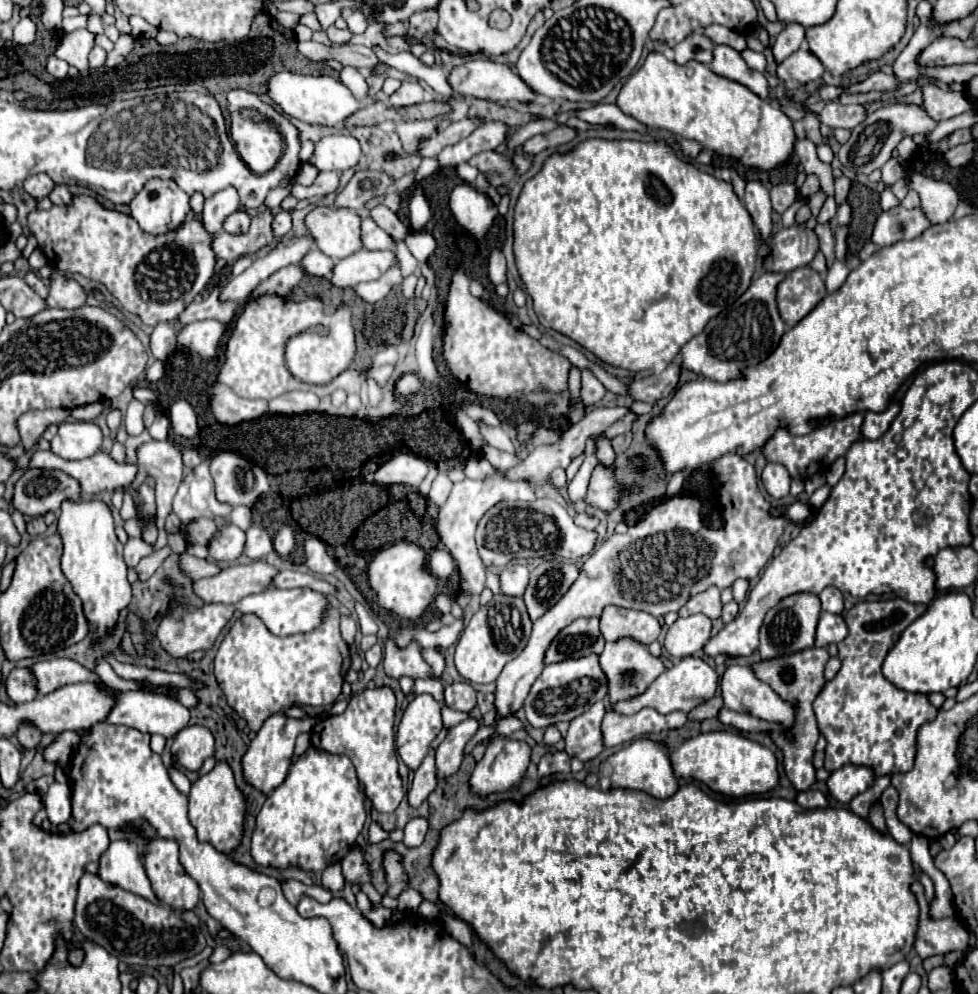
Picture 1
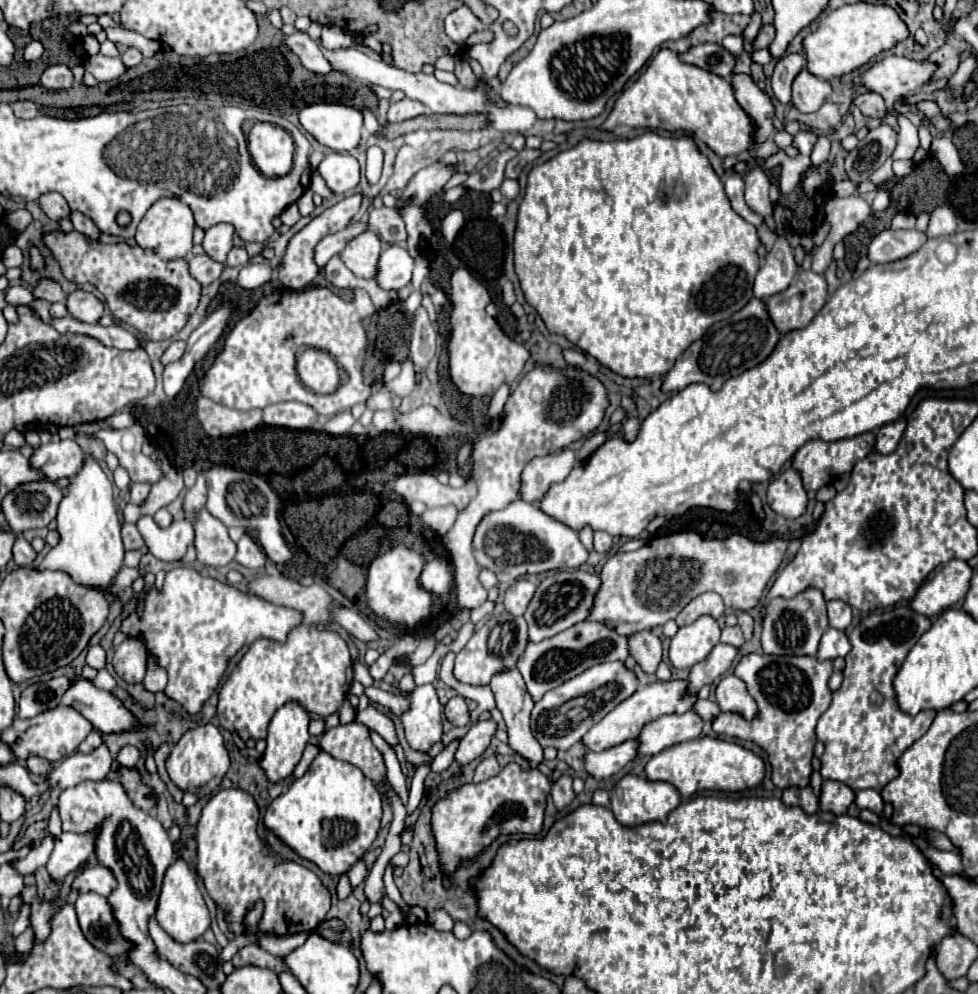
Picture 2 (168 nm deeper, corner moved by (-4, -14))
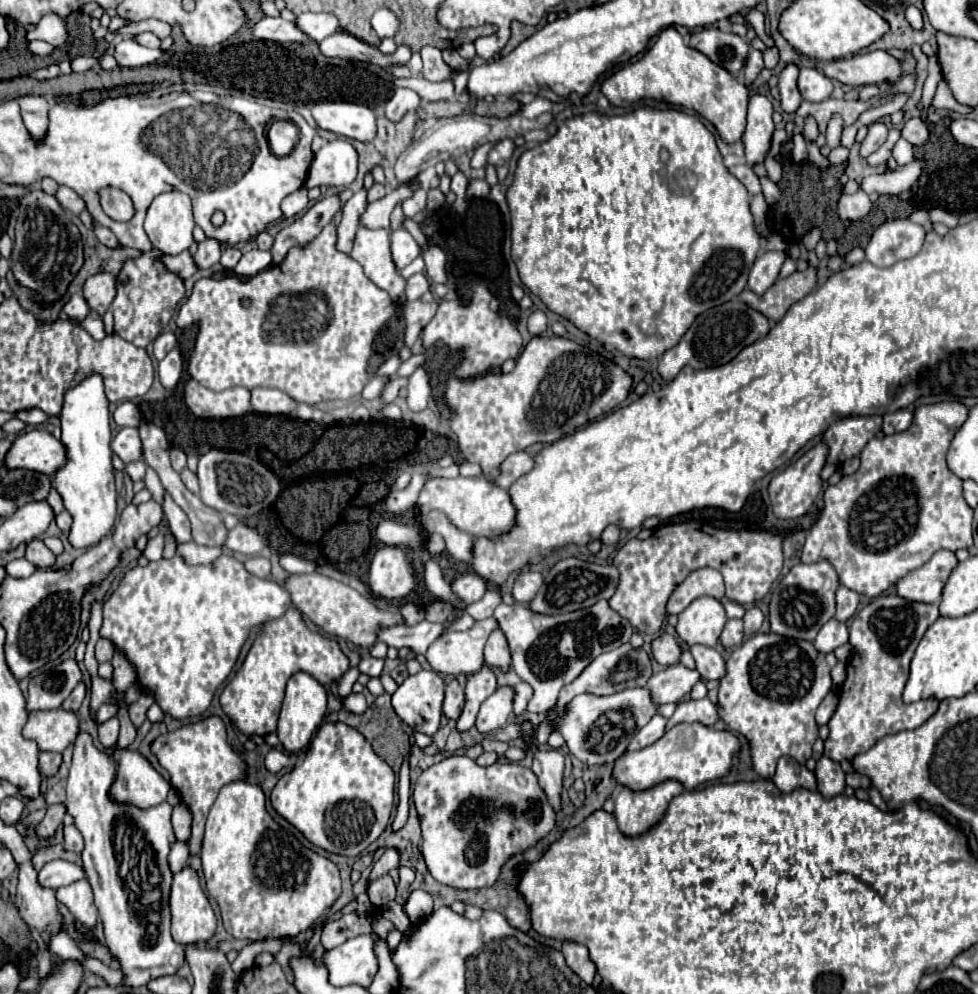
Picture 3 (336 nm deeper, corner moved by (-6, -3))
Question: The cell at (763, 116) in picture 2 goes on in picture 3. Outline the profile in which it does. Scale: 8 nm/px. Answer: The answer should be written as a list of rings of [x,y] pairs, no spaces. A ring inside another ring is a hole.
[[[752,95],[748,101],[748,125],[744,131],[744,147],[746,147],[746,163],[764,163],[764,157],[770,149],[770,139],[774,133],[772,121],[772,103],[764,95]]]

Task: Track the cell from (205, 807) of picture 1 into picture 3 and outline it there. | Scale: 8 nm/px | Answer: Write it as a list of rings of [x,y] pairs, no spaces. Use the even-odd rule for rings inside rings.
[[[246,781],[228,783],[220,789],[220,795],[212,805],[206,821],[200,853],[206,889],[220,905],[224,929],[234,939],[266,941],[296,937],[298,933],[306,931],[340,897],[338,867],[330,859],[314,853],[312,849],[306,849],[292,833],[276,825],[276,821],[268,815],[264,801],[266,797],[258,785],[250,785]]]

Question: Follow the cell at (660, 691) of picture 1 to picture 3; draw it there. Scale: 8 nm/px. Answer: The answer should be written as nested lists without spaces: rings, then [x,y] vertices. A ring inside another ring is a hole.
[[[636,687],[612,695],[578,695],[576,699],[572,699],[572,703],[566,703],[564,709],[558,713],[550,709],[546,713],[546,723],[562,733],[570,753],[582,763],[604,765],[624,755],[630,739],[640,727],[644,727],[652,719],[654,713],[656,705],[652,703],[650,693],[644,687]]]

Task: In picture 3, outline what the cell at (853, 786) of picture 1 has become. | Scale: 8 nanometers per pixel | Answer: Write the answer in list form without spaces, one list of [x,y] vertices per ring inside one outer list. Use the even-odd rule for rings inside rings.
[[[822,755],[816,763],[816,769],[814,769],[814,775],[816,775],[816,781],[818,781],[818,791],[830,799],[830,797],[836,797],[844,791],[846,783],[844,783],[844,771],[842,767],[828,759],[826,755]]]

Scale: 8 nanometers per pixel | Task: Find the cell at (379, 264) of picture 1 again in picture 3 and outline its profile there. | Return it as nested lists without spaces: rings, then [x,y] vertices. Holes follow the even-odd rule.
[[[406,229],[392,231],[392,257],[398,269],[404,269],[420,255],[420,247]]]

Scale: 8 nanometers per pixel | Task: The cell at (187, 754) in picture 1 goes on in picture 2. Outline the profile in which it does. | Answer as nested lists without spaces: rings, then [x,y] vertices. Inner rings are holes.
[[[206,724],[206,726],[198,726],[194,730],[188,730],[180,742],[172,748],[168,760],[168,774],[170,778],[176,782],[176,786],[184,792],[196,792],[200,798],[208,798],[222,782],[230,760],[228,760],[228,752],[224,746],[224,740],[218,732],[218,728],[214,724]]]

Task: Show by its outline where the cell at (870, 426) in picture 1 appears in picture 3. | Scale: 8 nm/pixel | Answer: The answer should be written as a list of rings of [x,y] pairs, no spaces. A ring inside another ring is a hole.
[[[900,409],[900,411],[884,415],[884,425],[882,425],[884,435],[894,435],[894,433],[906,431],[912,423],[912,417],[914,417],[912,409]]]

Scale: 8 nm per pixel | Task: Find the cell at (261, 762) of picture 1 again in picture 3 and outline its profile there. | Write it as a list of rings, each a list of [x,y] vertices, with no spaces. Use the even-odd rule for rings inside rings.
[[[298,671],[288,679],[286,697],[284,697],[280,719],[278,719],[278,737],[280,737],[280,741],[288,753],[296,753],[296,751],[308,747],[310,739],[314,737],[314,733],[318,731],[318,727],[324,719],[326,705],[328,705],[326,689],[312,675]]]

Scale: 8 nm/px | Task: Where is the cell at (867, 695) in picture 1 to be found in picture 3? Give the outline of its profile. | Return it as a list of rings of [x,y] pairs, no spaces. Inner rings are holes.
[[[888,595],[888,597],[878,597],[872,603],[868,603],[850,623],[850,645],[854,647],[852,659],[848,663],[848,677],[842,685],[842,693],[840,693],[840,703],[838,709],[834,711],[828,727],[830,727],[830,735],[824,741],[824,755],[834,759],[834,761],[852,761],[854,755],[868,751],[878,739],[892,735],[892,733],[900,733],[906,729],[916,729],[922,723],[926,723],[938,709],[938,699],[930,698],[920,700],[912,705],[904,705],[902,701],[902,691],[908,679],[908,669],[910,669],[910,661],[912,655],[920,643],[920,639],[924,637],[926,629],[940,617],[938,613],[938,605],[936,603],[912,603],[906,599],[900,599],[898,595]]]

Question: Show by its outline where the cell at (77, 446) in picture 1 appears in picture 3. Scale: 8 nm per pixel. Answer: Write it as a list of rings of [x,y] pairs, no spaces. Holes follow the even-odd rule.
[[[32,429],[18,435],[4,457],[6,469],[30,469],[44,475],[54,475],[64,463],[64,445],[44,429]]]

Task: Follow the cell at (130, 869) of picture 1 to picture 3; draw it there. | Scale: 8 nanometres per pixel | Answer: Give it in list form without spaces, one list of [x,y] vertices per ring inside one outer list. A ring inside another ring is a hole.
[[[62,859],[50,861],[38,871],[38,883],[42,887],[48,887],[48,889],[58,889],[58,887],[74,883],[82,877],[84,877],[82,867],[78,867],[74,863],[68,863],[68,861],[62,861]]]

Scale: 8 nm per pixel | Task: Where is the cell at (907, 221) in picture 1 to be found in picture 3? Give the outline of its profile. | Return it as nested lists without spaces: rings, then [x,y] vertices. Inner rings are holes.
[[[894,219],[880,225],[868,247],[864,249],[866,261],[878,267],[890,267],[896,261],[908,259],[922,249],[924,229],[910,219]]]

